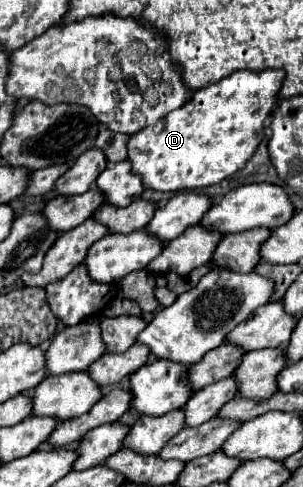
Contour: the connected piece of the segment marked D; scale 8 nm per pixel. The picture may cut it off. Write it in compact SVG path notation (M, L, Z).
M269 69L269 73L233 73L233 77L225 77L225 81L219 81L217 85L199 89L197 93L193 93L193 99L187 105L175 109L173 113L157 121L157 125L149 125L131 135L127 145L127 159L131 161L133 171L141 173L145 187L157 191L183 191L215 185L235 171L243 169L263 139L265 119L273 113L279 101L277 89L281 89L283 79L285 73L281 73L281 69Z

